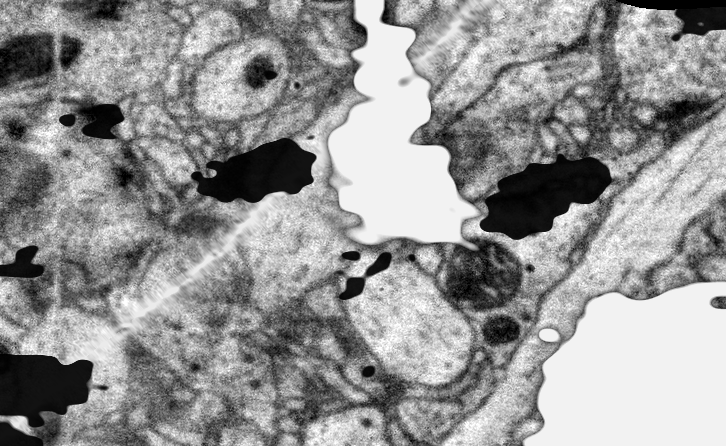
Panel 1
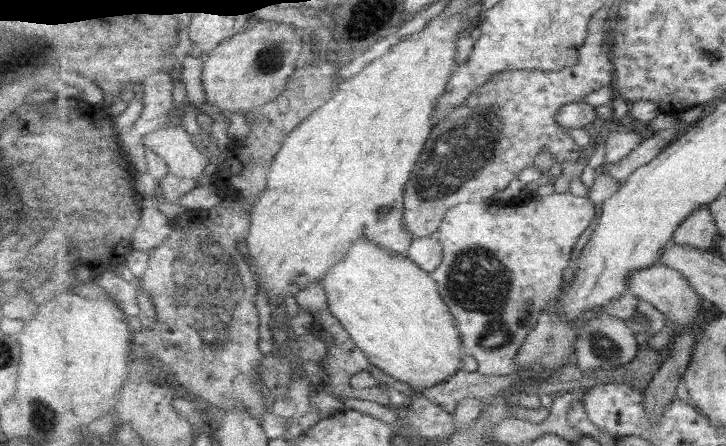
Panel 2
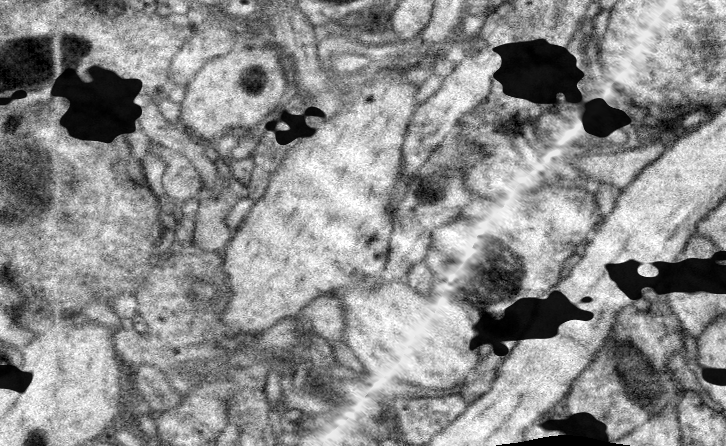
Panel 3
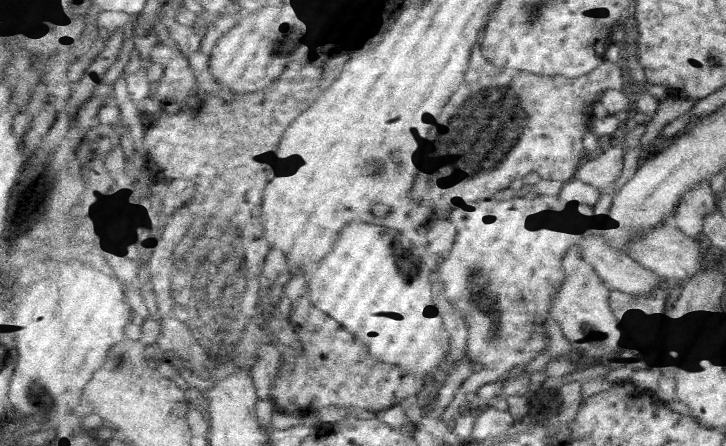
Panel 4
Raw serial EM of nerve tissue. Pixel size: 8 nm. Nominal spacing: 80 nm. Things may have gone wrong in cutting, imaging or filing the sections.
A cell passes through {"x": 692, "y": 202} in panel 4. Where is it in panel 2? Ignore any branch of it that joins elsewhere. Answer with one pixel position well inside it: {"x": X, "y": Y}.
{"x": 699, "y": 231}

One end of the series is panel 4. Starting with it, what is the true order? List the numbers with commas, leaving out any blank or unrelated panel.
4, 2, 1, 3

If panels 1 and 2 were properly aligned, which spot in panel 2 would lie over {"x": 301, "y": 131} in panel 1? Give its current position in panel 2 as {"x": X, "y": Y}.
{"x": 305, "y": 126}

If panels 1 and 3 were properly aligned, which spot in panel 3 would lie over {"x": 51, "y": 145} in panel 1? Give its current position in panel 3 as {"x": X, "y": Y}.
{"x": 51, "y": 148}

